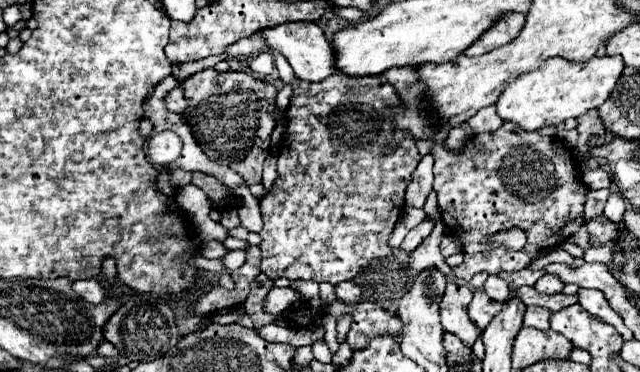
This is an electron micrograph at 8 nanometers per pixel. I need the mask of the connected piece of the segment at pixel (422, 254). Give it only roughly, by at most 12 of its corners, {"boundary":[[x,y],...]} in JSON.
{"boundary":[[438,222],[410,255],[410,268],[452,274],[440,253],[450,230]]}

